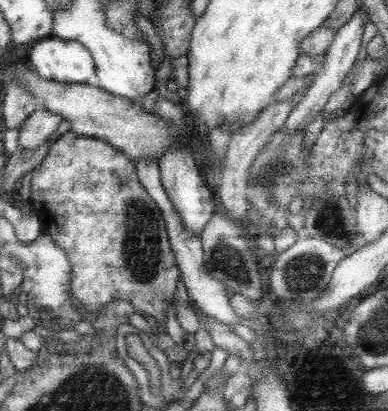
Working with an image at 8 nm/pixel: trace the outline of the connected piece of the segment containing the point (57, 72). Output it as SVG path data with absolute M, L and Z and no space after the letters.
M42 39L31 47L26 60L39 77L55 82L85 84L95 77L89 51L70 40Z

